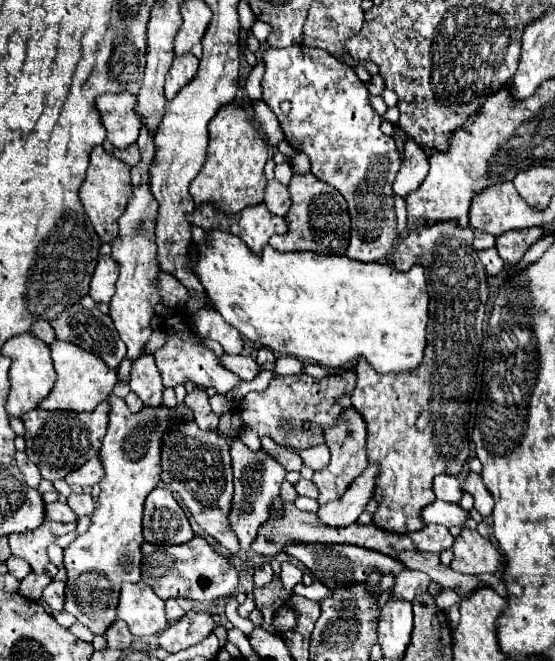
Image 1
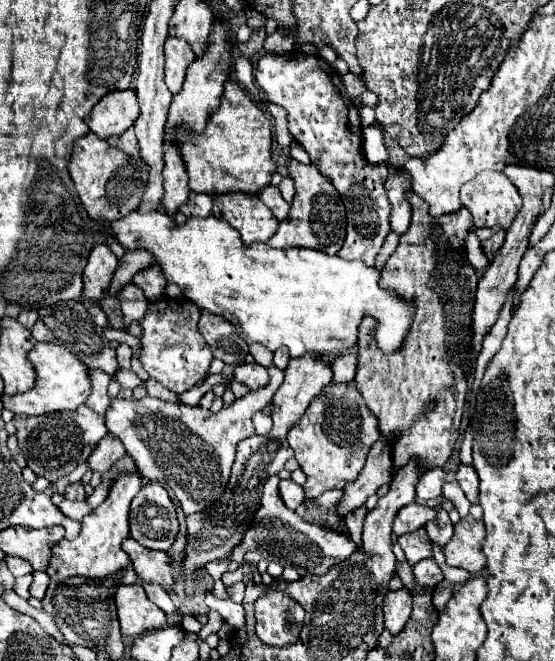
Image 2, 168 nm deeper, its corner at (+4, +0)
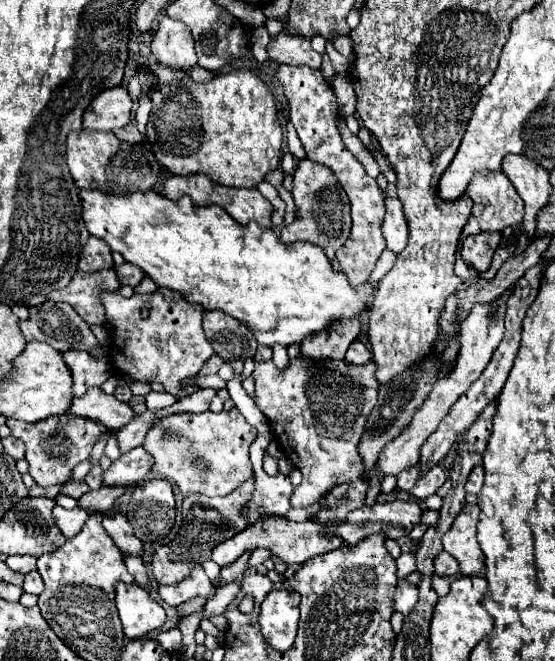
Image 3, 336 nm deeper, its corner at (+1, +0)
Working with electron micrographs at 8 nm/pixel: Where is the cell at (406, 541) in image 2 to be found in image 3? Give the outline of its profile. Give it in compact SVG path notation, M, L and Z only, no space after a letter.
M411 551L401 553L401 557L397 559L397 575L403 579L413 571L415 571L415 555Z

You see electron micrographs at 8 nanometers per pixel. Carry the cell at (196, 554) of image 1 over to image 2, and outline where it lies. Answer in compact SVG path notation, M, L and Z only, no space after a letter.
M132 537L122 541L122 549L128 553L134 571L138 573L140 579L160 583L164 589L168 589L172 581L172 569L170 569L170 559L164 551L152 551L142 545L138 545Z

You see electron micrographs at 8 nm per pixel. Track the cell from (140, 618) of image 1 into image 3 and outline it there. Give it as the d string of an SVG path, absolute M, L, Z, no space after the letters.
M117 583L115 605L129 639L139 639L149 631L159 629L167 619L165 609L147 591L137 589L135 583Z

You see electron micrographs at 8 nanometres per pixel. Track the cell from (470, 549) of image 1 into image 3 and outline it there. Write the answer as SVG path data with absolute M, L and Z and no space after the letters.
M465 505L457 515L455 523L443 537L443 549L459 561L463 575L479 575L485 569L481 547L477 545L477 523L479 507Z

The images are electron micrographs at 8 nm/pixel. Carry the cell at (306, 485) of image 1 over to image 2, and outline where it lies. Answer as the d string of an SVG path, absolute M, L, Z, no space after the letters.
M290 479L280 481L280 485L278 485L278 493L280 493L284 505L286 505L288 509L292 509L292 511L304 501L304 489L302 489L300 485L296 485L294 481L290 481Z

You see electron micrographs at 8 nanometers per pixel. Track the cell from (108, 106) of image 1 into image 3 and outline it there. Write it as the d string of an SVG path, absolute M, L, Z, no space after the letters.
M113 87L99 93L85 109L83 129L89 131L115 131L131 121L131 97L125 87Z

